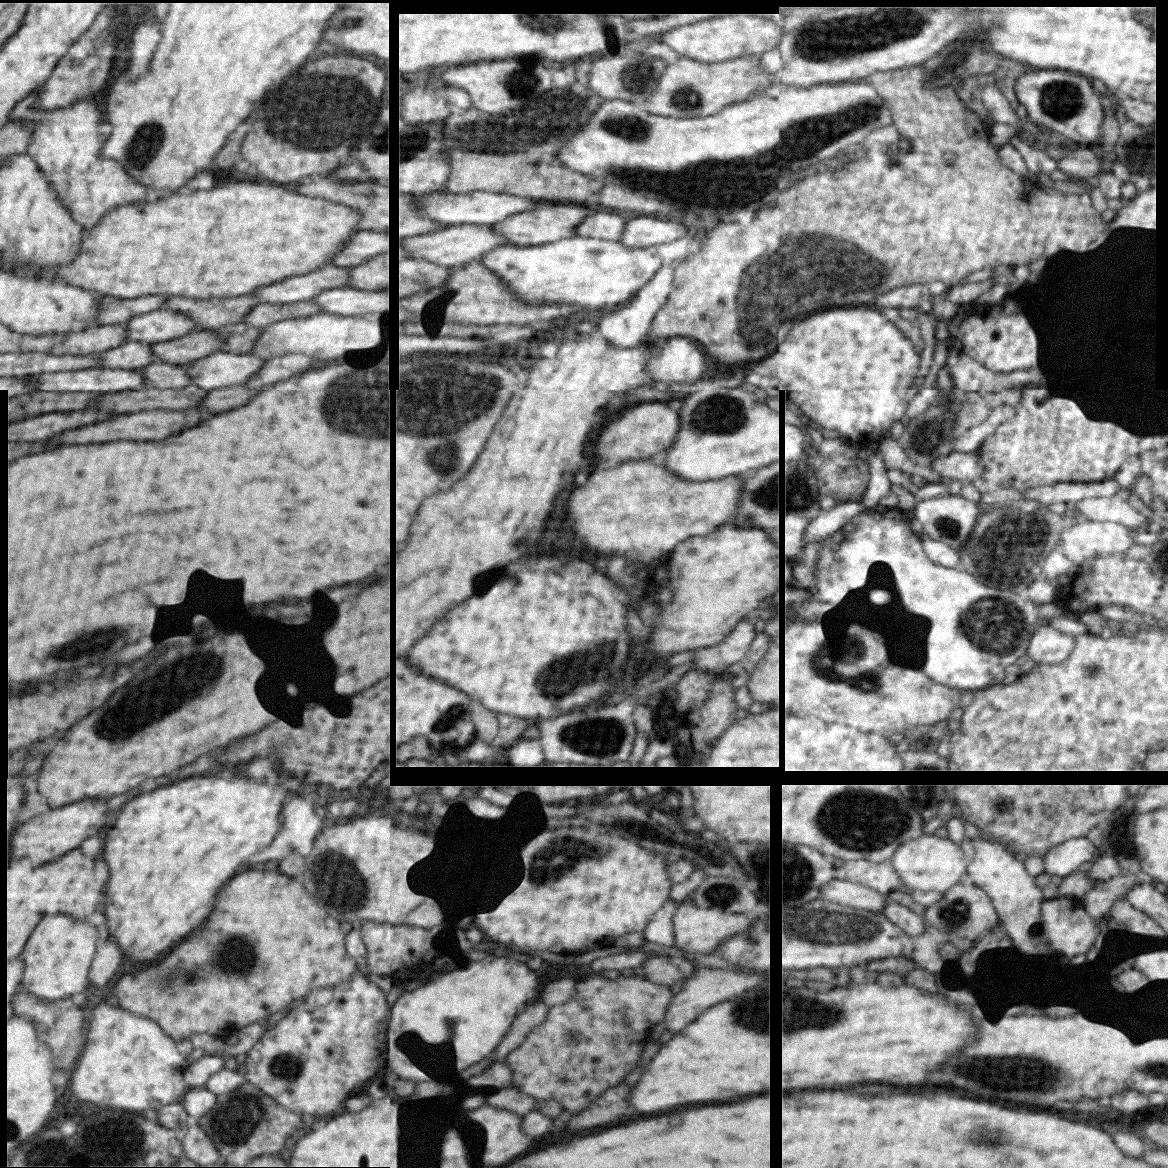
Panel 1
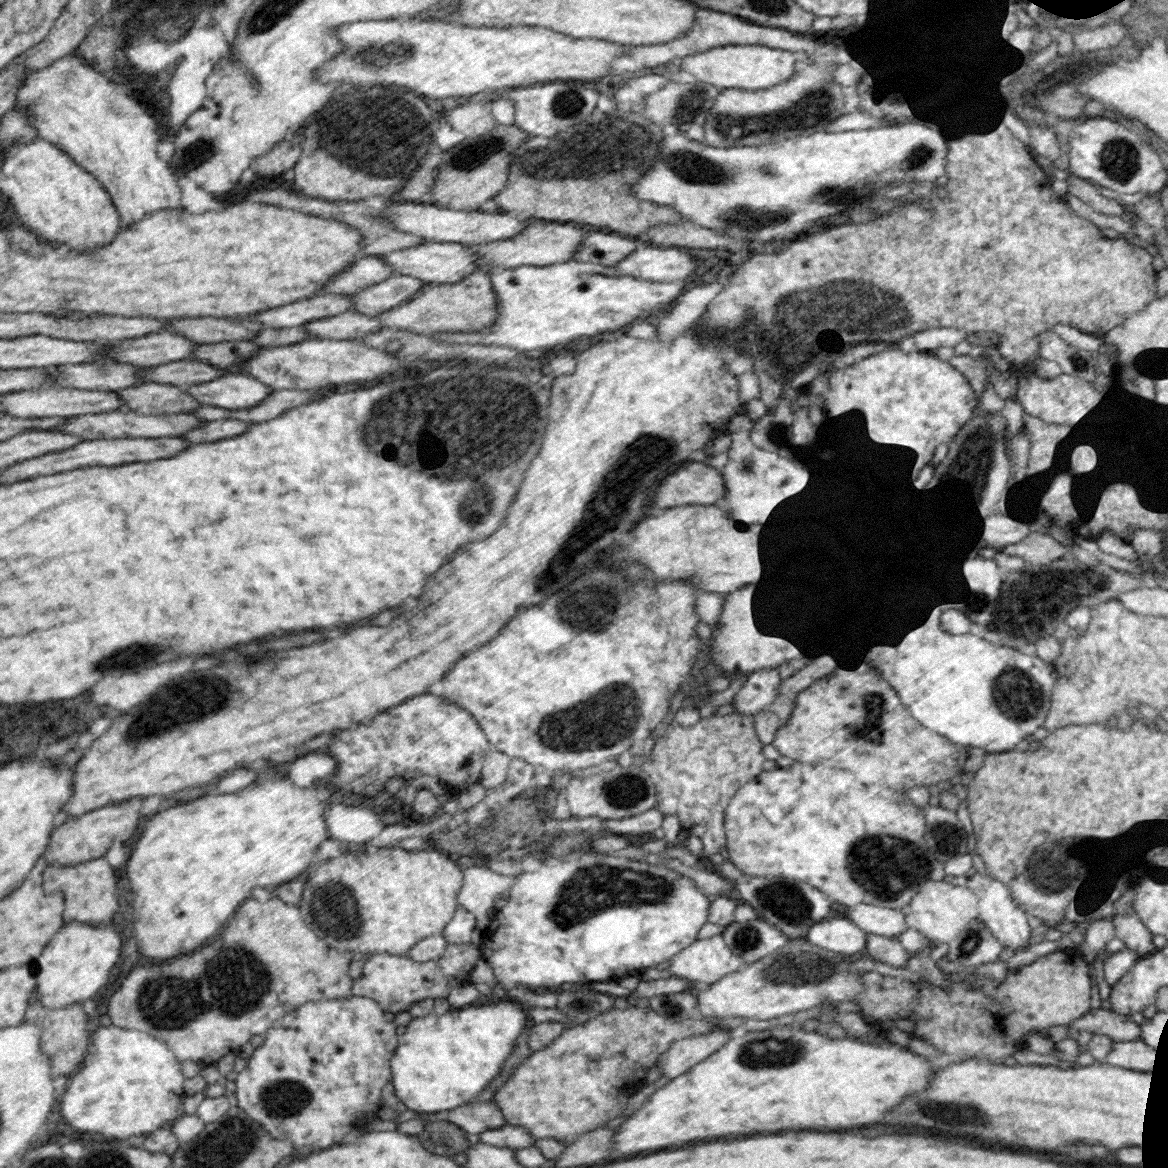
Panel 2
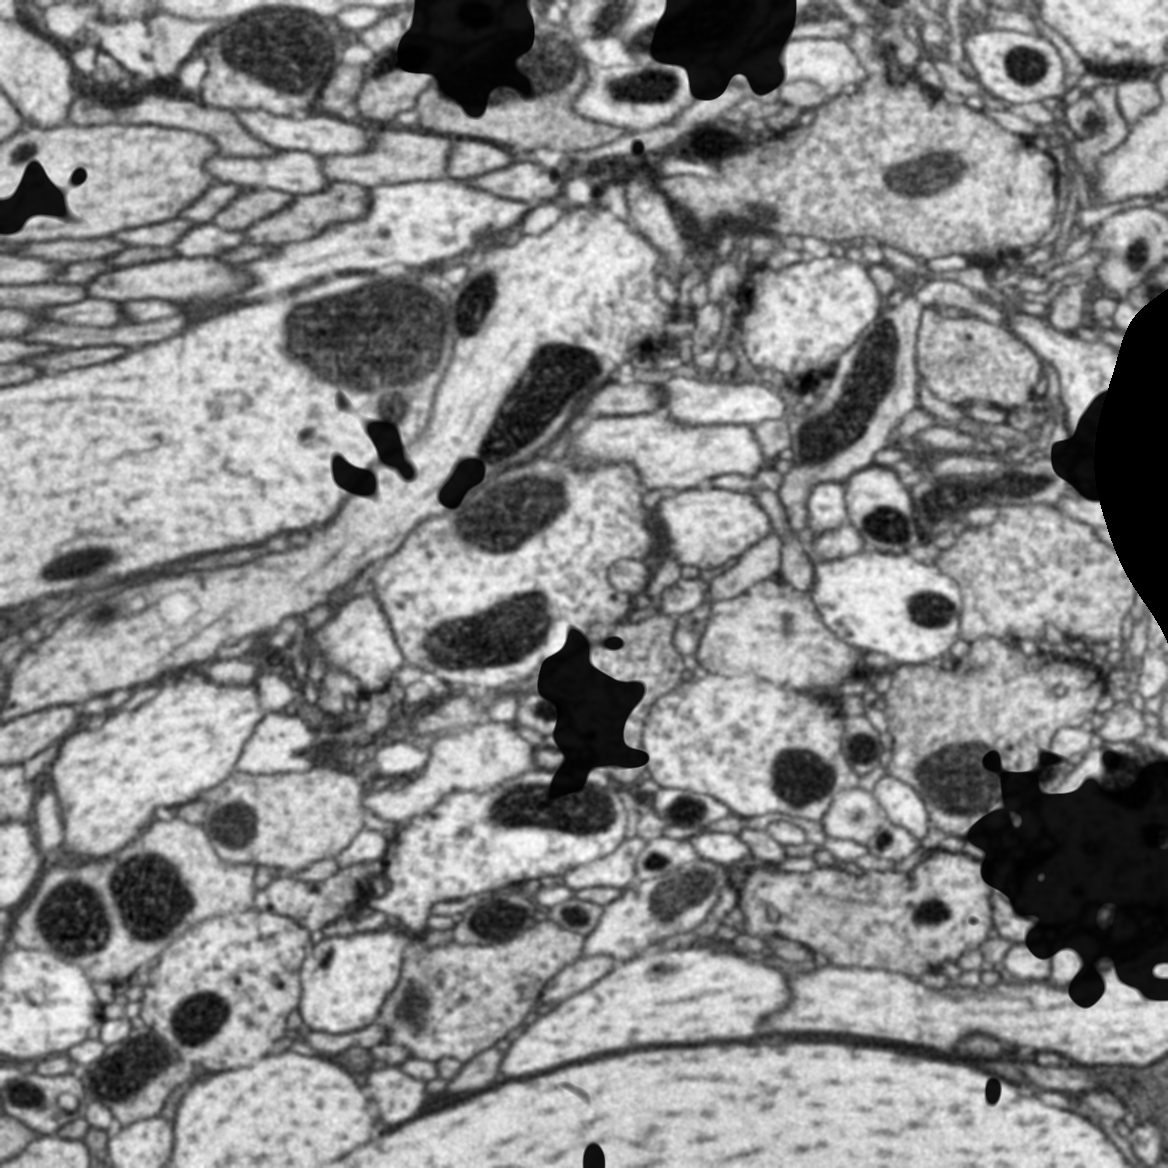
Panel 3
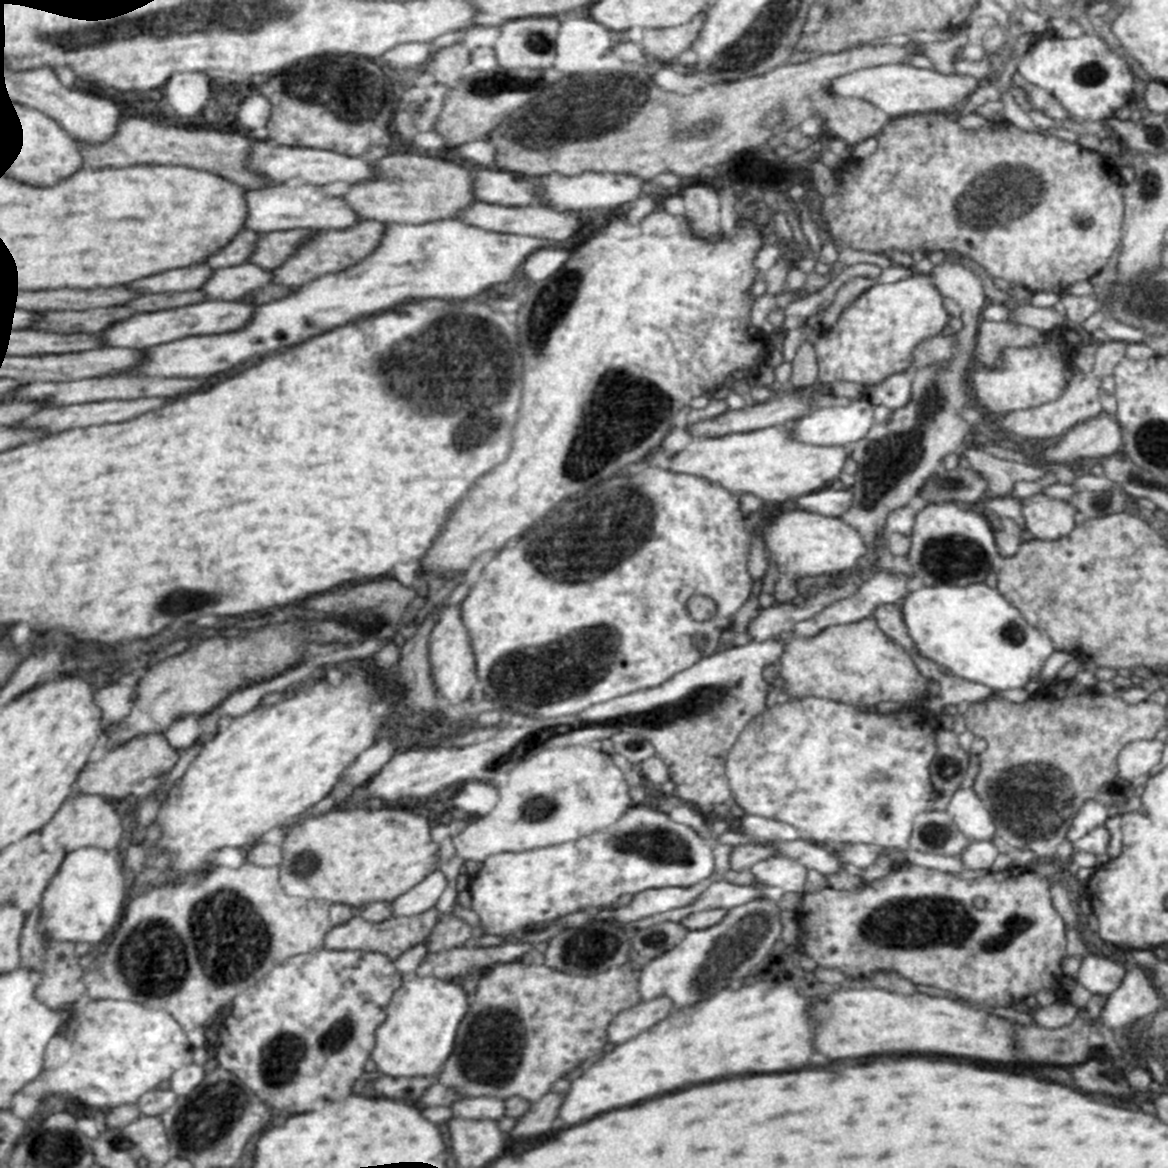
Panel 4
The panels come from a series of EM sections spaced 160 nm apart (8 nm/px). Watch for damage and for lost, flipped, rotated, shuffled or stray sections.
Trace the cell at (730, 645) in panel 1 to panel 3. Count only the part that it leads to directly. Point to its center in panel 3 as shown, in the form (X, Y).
(686, 595)

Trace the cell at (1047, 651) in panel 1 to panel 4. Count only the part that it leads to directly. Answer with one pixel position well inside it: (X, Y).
(1110, 592)

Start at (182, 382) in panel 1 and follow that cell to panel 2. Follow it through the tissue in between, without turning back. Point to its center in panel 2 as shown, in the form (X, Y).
(154, 398)

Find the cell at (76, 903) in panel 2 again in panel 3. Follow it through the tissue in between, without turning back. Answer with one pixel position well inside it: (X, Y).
(3, 793)

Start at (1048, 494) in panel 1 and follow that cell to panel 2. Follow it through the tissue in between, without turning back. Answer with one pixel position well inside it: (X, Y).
(1038, 549)

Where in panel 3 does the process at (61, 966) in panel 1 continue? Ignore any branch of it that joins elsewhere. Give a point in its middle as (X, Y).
(3, 863)

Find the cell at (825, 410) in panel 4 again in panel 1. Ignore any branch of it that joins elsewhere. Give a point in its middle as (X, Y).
(725, 431)

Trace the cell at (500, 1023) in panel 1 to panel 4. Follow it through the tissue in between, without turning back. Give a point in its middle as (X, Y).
(420, 1031)

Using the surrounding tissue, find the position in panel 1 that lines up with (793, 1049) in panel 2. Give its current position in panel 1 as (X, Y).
(789, 1003)

